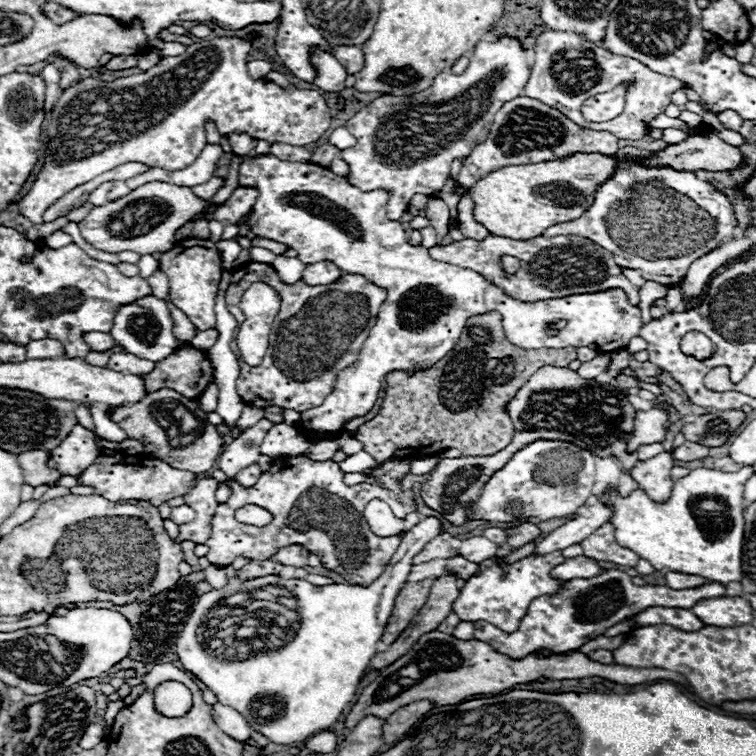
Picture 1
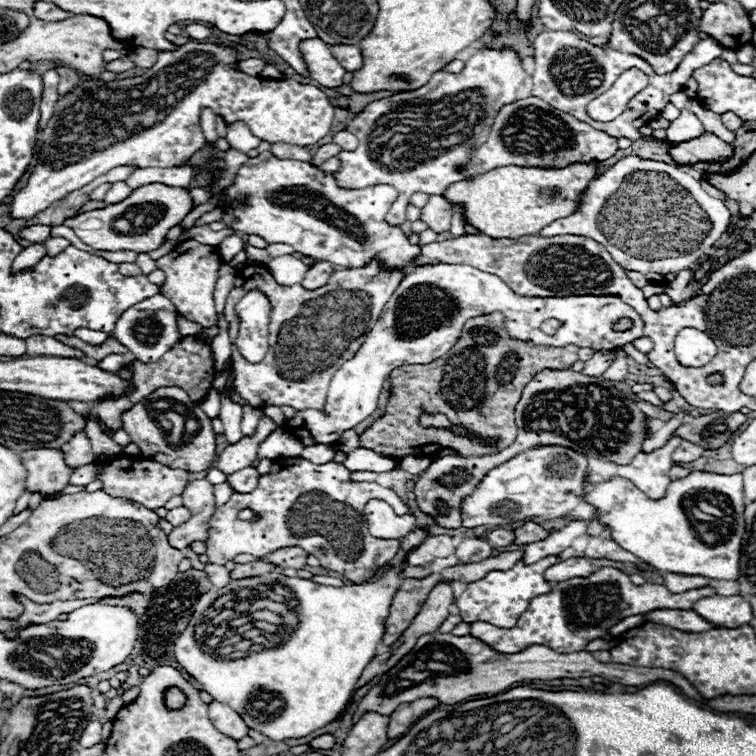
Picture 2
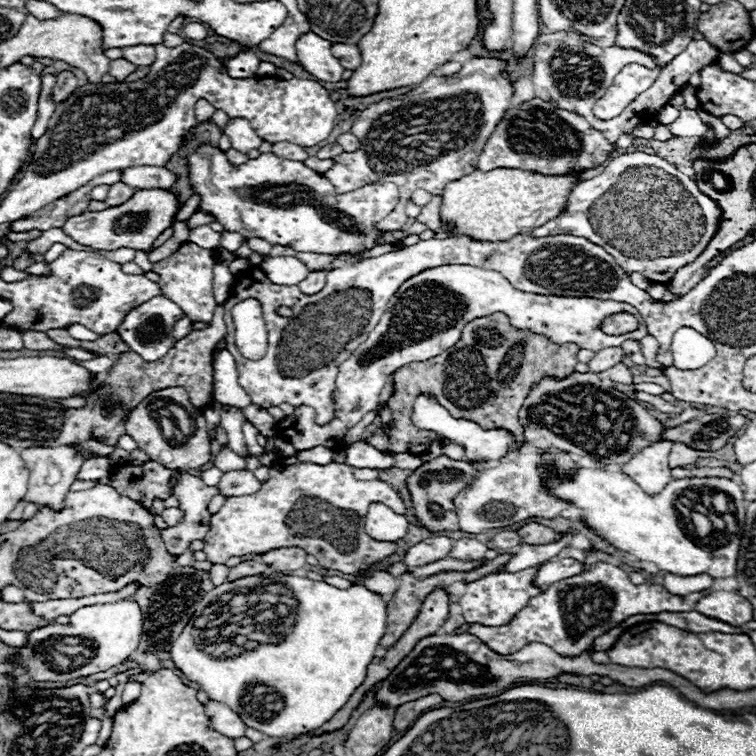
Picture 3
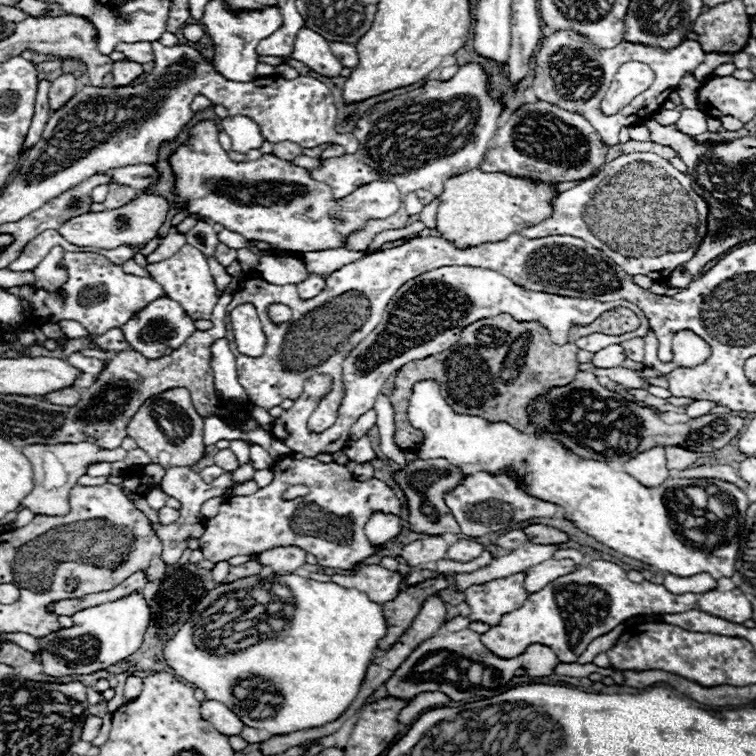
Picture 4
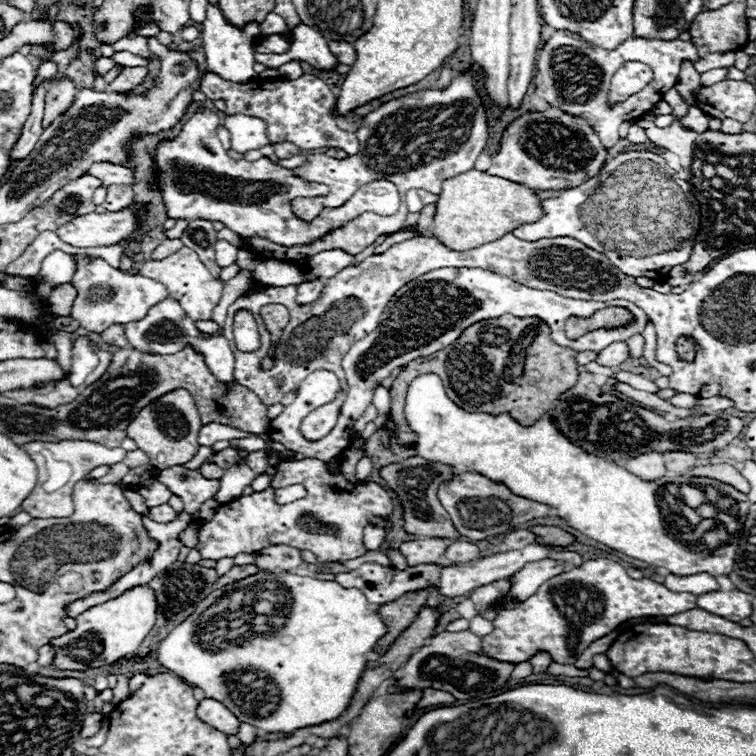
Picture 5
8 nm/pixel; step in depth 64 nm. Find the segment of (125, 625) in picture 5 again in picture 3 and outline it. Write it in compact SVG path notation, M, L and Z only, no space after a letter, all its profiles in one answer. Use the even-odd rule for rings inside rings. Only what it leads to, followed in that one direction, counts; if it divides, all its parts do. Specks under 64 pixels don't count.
M134 600L84 606L70 614L70 624L52 622L48 628L30 632L30 646L18 648L22 654L22 662L18 666L28 668L36 682L64 682L104 672L116 664L122 664L122 660L138 648L142 624L144 614Z

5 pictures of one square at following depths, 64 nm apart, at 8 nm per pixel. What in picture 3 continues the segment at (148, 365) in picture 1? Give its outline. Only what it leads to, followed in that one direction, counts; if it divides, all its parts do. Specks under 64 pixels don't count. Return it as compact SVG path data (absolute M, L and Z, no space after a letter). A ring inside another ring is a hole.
M103 356L103 360L74 360L74 362L80 364L80 366L84 366L86 370L90 370L90 374L100 376L100 374L104 374L114 364L114 359Z

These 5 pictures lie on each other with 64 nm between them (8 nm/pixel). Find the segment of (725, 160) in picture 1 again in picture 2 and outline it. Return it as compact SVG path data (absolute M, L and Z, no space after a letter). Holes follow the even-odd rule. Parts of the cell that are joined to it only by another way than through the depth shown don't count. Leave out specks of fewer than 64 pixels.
M706 132L694 140L678 144L670 154L680 164L684 164L684 162L694 164L698 160L718 162L718 160L726 160L728 156L732 156L732 148L730 148L730 144L726 144L712 132Z

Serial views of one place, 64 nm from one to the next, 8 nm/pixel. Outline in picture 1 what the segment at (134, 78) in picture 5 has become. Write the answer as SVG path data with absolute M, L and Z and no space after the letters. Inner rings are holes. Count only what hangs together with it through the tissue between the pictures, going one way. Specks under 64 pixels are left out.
M114 56L104 68L106 70L128 70L136 66L136 58L134 56Z

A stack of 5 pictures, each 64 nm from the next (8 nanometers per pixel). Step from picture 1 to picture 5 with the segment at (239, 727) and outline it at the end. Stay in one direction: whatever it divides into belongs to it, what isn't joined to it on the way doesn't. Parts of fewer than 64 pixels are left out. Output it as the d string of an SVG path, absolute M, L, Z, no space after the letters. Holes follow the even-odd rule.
M212 698L200 700L196 714L200 720L204 720L206 724L210 724L212 728L216 728L224 734L236 734L238 732L240 720L218 700L212 700Z

